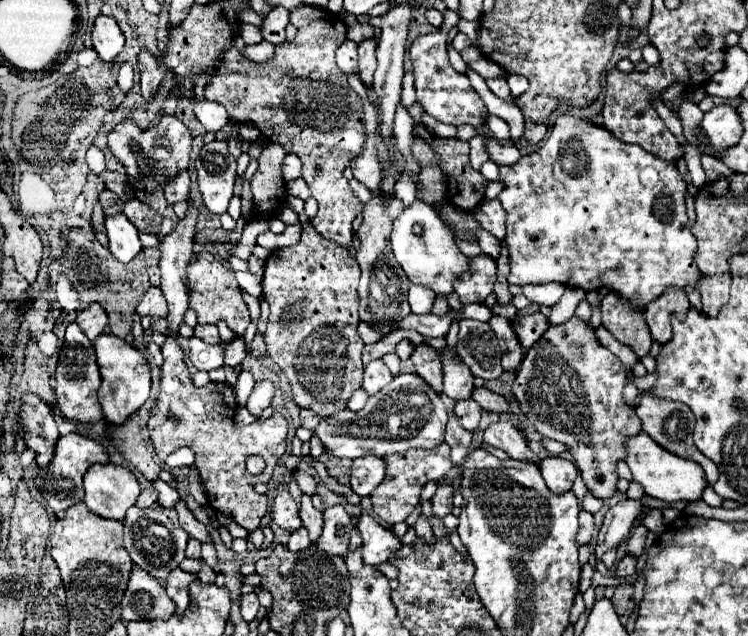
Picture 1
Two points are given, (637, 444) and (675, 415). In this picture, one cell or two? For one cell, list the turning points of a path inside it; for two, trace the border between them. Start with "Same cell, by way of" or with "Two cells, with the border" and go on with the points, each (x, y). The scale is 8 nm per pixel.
Two cells, with the border (642, 430), (654, 439), (656, 443), (659, 443), (666, 449), (666, 451), (701, 465), (709, 486)

